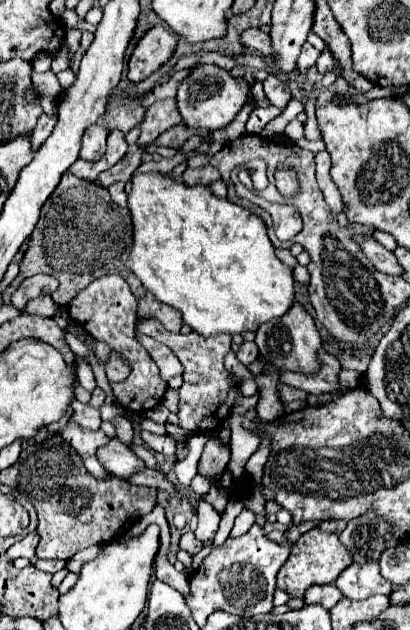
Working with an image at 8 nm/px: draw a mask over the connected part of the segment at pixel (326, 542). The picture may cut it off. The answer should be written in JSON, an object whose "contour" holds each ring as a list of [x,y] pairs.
{"contour":[[[317,526],[311,528],[307,534],[303,534],[303,538],[299,538],[299,542],[287,542],[283,540],[283,532],[281,530],[273,530],[271,538],[277,540],[279,544],[289,544],[291,554],[287,558],[287,562],[281,566],[279,574],[277,574],[277,588],[285,590],[289,594],[289,598],[303,598],[305,590],[313,584],[331,584],[337,580],[337,576],[351,564],[351,556],[345,550],[345,546],[339,542],[337,534],[327,534],[321,532]]]}

